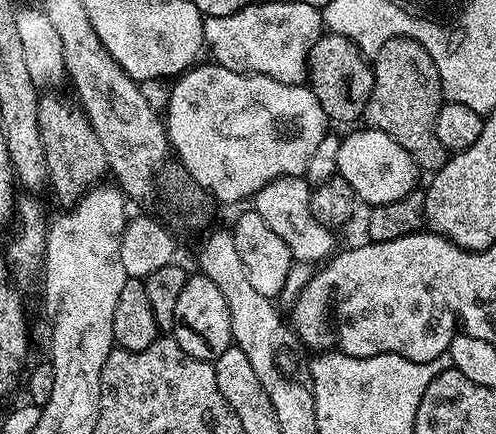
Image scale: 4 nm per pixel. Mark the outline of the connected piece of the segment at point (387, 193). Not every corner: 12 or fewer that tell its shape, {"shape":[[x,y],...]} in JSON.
{"shape":[[380,128],[340,139],[337,172],[367,206],[416,191],[421,169]]}

